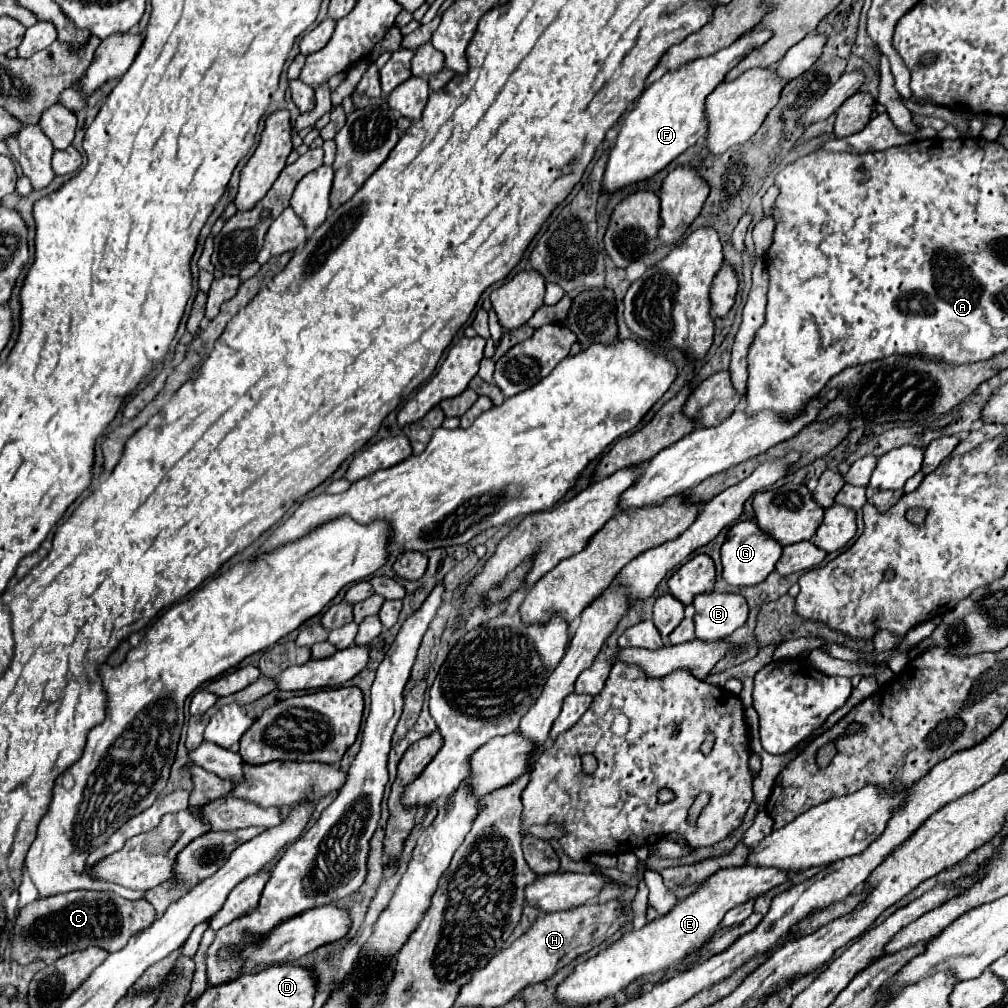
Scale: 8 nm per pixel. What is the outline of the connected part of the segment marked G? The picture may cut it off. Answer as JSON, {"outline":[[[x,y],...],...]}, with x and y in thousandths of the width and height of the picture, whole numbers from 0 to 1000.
{"outline":[[[739,516],[739,518],[731,518],[723,524],[721,534],[715,542],[715,558],[717,558],[717,573],[727,579],[727,581],[747,581],[757,577],[767,565],[771,556],[775,554],[775,540],[761,532],[749,516]]]}

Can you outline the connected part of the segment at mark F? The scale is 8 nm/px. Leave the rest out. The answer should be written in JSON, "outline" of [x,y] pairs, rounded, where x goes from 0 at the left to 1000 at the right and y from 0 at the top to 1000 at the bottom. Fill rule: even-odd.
{"outline":[[[745,30],[743,34],[731,38],[725,46],[691,60],[678,63],[672,69],[664,69],[650,83],[646,83],[632,99],[630,109],[624,111],[612,141],[604,153],[600,167],[600,188],[610,190],[622,183],[630,183],[658,169],[668,157],[688,145],[693,137],[701,133],[699,117],[699,97],[709,89],[711,83],[719,79],[719,73],[731,65],[745,50],[753,48],[765,38],[765,30]]]}

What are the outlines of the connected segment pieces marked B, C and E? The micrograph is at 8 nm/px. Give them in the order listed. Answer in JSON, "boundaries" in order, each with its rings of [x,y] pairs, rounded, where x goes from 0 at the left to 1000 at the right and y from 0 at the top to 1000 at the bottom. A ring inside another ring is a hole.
{"boundaries":[[[[699,587],[689,591],[689,629],[695,635],[717,635],[743,611],[741,595],[735,589]]],[[[72,883],[51,891],[41,891],[31,895],[15,913],[11,933],[13,952],[19,956],[29,956],[35,952],[51,956],[61,948],[86,938],[98,938],[106,944],[116,944],[134,925],[150,919],[152,913],[154,901],[144,891],[130,895],[112,885],[90,883]]],[[[735,859],[735,861],[719,861],[713,863],[711,867],[703,869],[691,883],[689,887],[682,889],[680,893],[674,893],[672,899],[658,911],[650,911],[636,923],[628,923],[620,927],[616,933],[612,933],[608,938],[596,942],[592,948],[586,952],[574,956],[570,964],[553,980],[553,988],[559,994],[570,994],[574,998],[578,996],[588,996],[598,990],[614,988],[618,990],[618,982],[626,982],[626,986],[634,986],[644,982],[646,978],[638,978],[630,982],[626,978],[630,972],[636,968],[648,966],[648,964],[658,964],[660,972],[666,968],[680,964],[678,952],[680,948],[691,944],[693,940],[699,938],[699,935],[709,927],[713,921],[713,915],[717,913],[719,905],[725,901],[739,897],[745,891],[753,891],[759,885],[775,879],[781,875],[781,865],[775,861],[761,861],[761,859]]]]}

